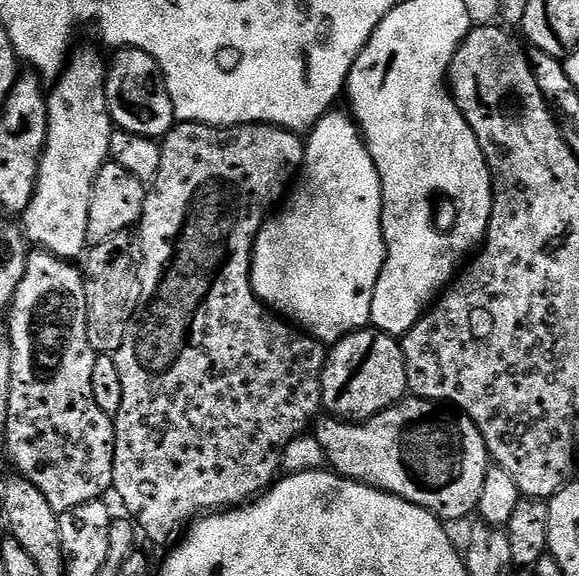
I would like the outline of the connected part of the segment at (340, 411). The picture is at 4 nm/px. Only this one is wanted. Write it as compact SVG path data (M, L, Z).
M363 328L333 343L322 374L322 404L327 415L347 422L365 422L373 414L397 406L407 394L406 361L399 339L382 330Z

